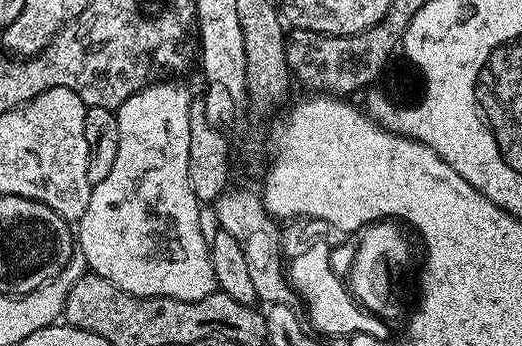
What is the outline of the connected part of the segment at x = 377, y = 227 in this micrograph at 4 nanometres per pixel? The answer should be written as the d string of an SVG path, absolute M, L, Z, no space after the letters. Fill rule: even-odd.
M384 219L380 222L372 222L360 232L361 237L351 259L347 282L352 297L371 312L378 314L385 312L393 299L395 278L409 263L411 249L401 228L403 227L398 222Z

